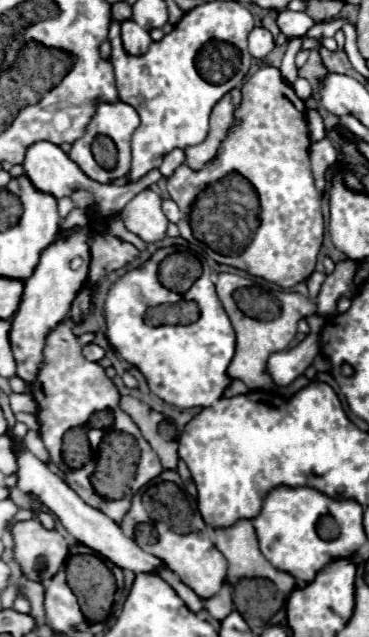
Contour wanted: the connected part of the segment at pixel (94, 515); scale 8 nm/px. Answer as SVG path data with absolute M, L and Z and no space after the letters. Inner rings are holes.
M21 447L17 451L17 463L19 463L19 471L17 471L17 484L16 487L25 491L25 493L33 493L37 495L45 507L49 507L57 517L59 521L63 523L63 527L81 543L85 543L89 549L93 549L95 553L99 553L101 557L113 561L115 565L119 565L121 569L129 569L133 573L151 573L151 575L157 575L159 569L165 567L165 563L151 555L151 553L145 553L133 539L129 539L127 535L123 535L123 531L119 529L119 525L109 519L105 513L101 513L99 509L87 505L67 483L65 479L61 479L59 475L51 473L47 469L47 465L43 461L39 461L37 457L33 457L25 447Z

